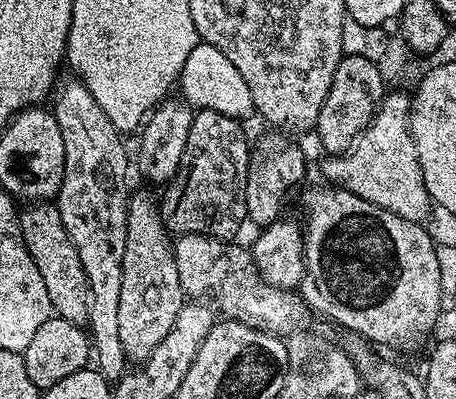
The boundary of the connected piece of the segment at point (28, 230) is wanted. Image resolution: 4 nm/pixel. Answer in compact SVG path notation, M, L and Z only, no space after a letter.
M38 201L25 204L19 210L18 216L24 246L26 251L30 251L30 259L34 259L34 267L38 267L38 275L42 275L42 283L46 283L55 316L83 326L88 319L88 280L86 273L82 271L78 251L62 223L62 215L55 204Z

